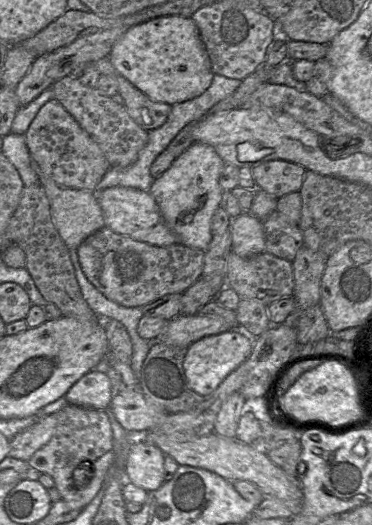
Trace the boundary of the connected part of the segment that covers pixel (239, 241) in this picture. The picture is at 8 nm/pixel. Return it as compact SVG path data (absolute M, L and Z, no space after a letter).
M242 213L231 218L231 249L243 258L265 252L265 233L263 223L251 213Z

